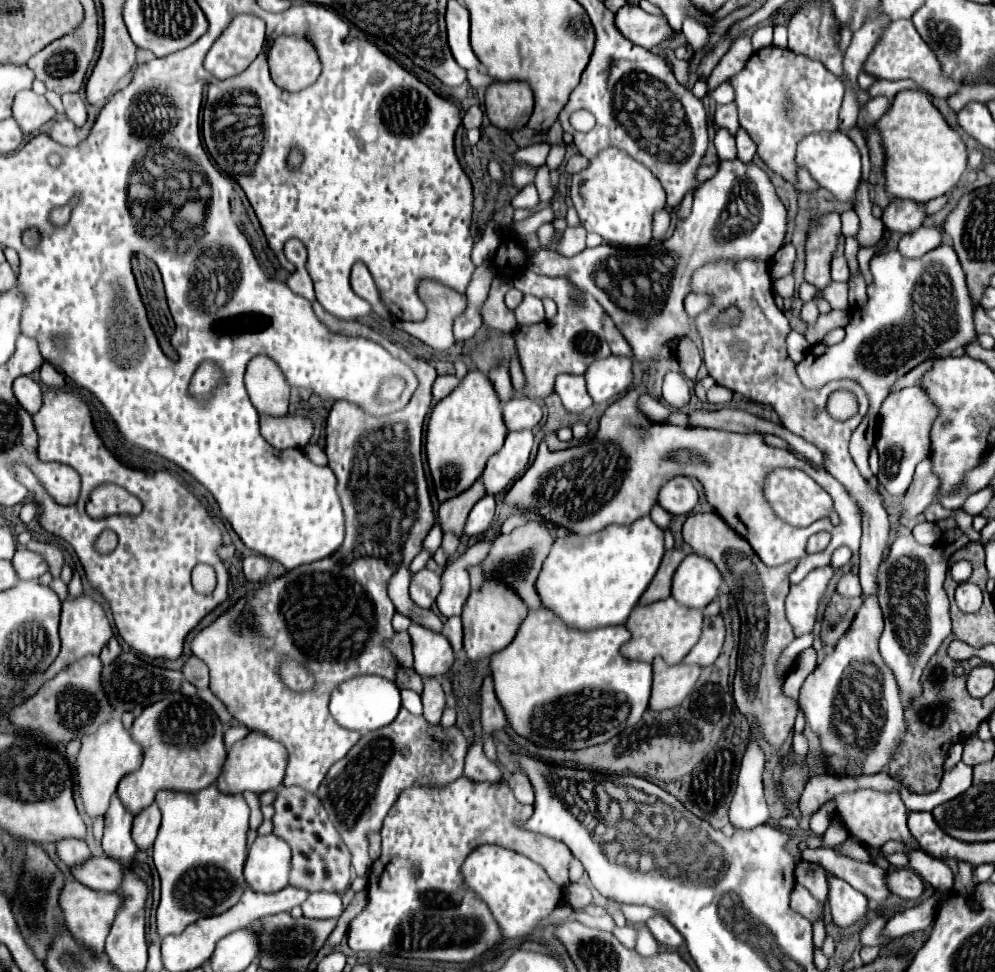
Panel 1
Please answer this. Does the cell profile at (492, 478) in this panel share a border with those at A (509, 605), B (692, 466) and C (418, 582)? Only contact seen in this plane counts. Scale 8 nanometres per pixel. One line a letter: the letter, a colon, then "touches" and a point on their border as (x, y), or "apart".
A: apart
B: touches (517, 479)
C: apart

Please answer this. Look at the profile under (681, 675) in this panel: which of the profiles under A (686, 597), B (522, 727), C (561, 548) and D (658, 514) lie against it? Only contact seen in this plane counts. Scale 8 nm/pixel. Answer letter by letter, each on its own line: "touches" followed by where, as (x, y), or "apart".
A: apart
B: touches (651, 685)
C: apart
D: apart

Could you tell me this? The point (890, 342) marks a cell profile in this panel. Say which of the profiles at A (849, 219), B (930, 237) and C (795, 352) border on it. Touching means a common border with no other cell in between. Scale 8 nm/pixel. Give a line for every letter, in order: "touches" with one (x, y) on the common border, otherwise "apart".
A: apart
B: touches (918, 256)
C: touches (805, 354)

